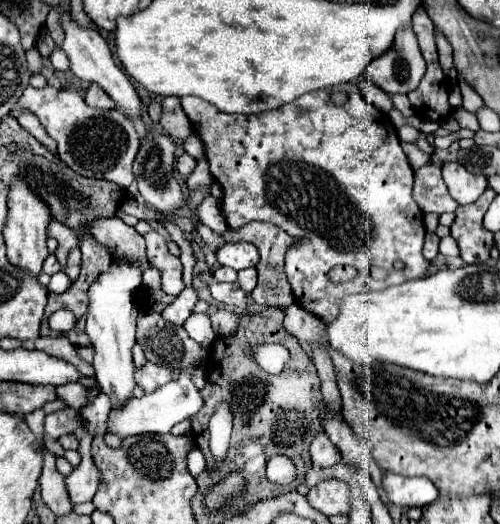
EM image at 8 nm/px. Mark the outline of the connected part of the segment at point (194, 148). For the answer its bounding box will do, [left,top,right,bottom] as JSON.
[184,134,204,160]

